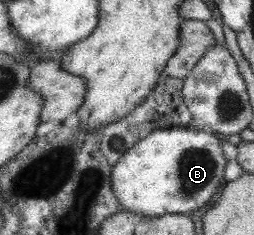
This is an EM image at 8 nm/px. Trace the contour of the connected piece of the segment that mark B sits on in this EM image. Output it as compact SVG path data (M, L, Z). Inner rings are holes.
M176 125L166 130L154 130L142 142L127 150L124 158L112 170L112 191L124 211L147 218L164 214L191 215L203 207L222 184L222 158L218 140L202 128Z

